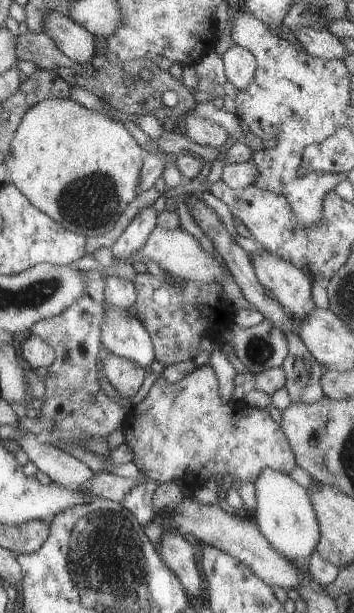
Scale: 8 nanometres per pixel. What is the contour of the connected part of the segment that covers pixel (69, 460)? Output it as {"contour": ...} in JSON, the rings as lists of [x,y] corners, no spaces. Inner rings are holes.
{"contour":[[[29,431],[20,434],[17,442],[28,457],[28,461],[32,462],[38,471],[48,476],[53,484],[65,488],[78,488],[90,476],[94,476],[94,472],[86,464],[62,449],[40,442],[38,437]]]}

